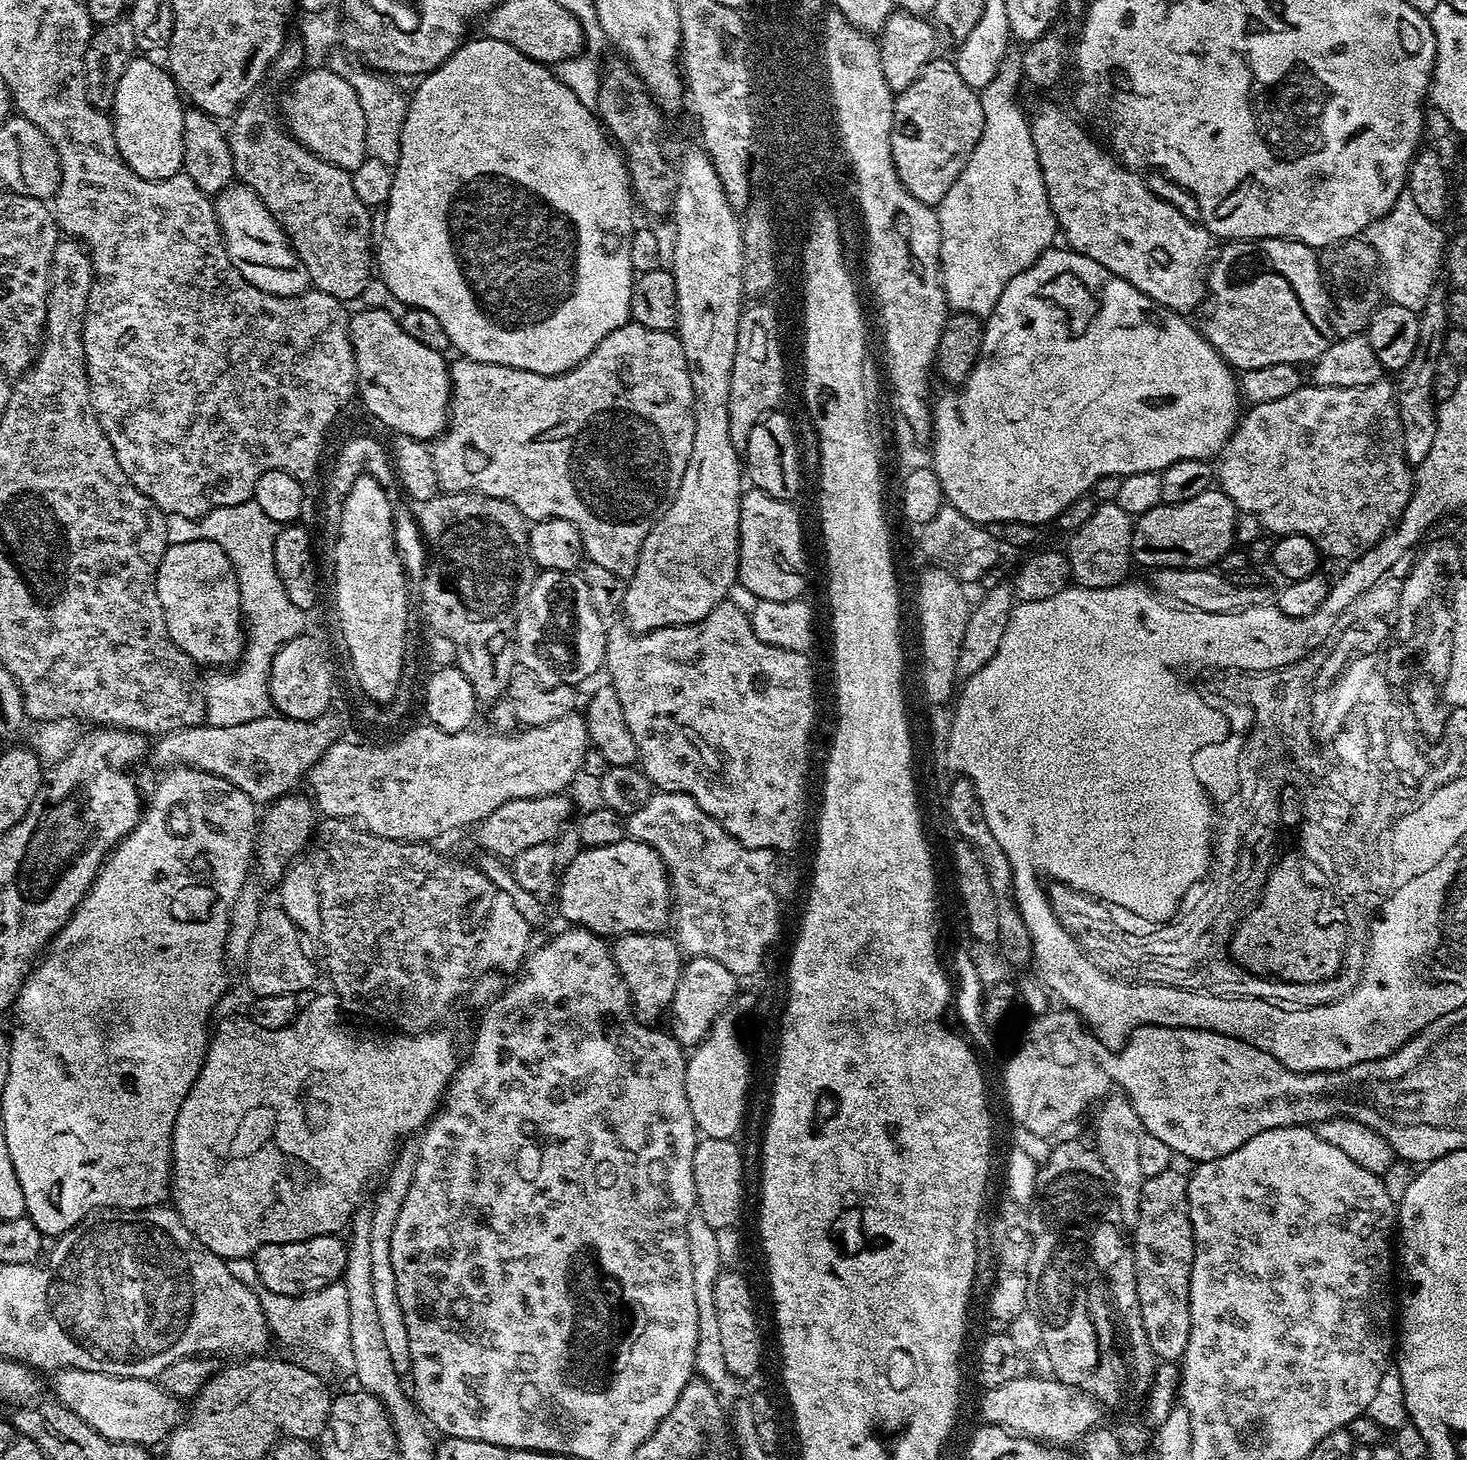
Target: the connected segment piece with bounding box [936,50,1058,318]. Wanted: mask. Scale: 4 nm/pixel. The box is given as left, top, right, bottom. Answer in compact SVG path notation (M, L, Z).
M1009 51L1001 65L998 66L994 78L979 93L980 101L982 102L982 114L984 115L982 138L978 138L978 146L974 146L974 150L970 154L970 158L966 162L962 174L958 174L954 186L950 186L950 190L946 190L946 198L942 198L942 202L936 208L936 217L940 223L940 280L944 284L944 297L948 299L948 307L952 312L965 312L966 314L974 314L981 318L987 318L994 310L994 306L998 306L998 298L1002 298L1002 290L1006 290L1008 283L1018 274L1025 272L1042 253L1049 251L1054 244L1052 239L1058 236L1056 215L1053 214L1052 207L1048 201L1046 186L1042 178L1042 170L1038 162L1038 154L1034 150L1032 126L1026 112L1020 109L1020 104L1016 101L1016 87L1022 84L1020 57L1021 53L1019 51Z

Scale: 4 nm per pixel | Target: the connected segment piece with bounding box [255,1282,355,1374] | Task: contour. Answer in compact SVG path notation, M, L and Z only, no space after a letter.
M342 1282L304 1296L275 1294L266 1286L255 1295L267 1318L269 1331L284 1344L304 1346L331 1360L340 1372L355 1371L352 1335L350 1334L349 1292Z

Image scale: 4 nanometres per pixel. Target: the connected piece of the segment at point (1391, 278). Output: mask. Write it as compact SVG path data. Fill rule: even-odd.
M1405 190L1391 210L1378 218L1364 231L1364 239L1374 246L1381 263L1384 290L1387 299L1417 314L1425 308L1426 302L1436 287L1446 247L1444 236L1437 221L1422 213L1414 198Z

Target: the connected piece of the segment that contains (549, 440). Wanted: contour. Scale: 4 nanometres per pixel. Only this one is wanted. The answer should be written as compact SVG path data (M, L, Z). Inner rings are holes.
M635 322L623 324L618 330L614 330L610 334L606 334L606 338L602 338L600 345L590 353L581 364L570 369L569 372L562 372L558 376L547 376L546 374L534 374L530 370L518 370L510 366L498 366L490 362L478 362L467 358L457 359L457 364L451 365L451 405L450 415L447 427L440 433L438 439L431 445L432 457L434 458L434 468L438 470L438 480L441 489L444 492L481 492L484 496L493 496L494 498L502 498L506 502L510 502L513 506L524 515L525 520L535 522L537 520L565 520L570 522L580 531L580 537L584 543L584 550L587 559L591 563L598 566L606 566L606 570L612 571L614 574L625 578L631 576L635 570L636 564L640 561L640 551L644 545L644 539L650 534L650 530L660 521L660 515L668 509L674 502L674 498L678 494L678 486L682 486L682 474L686 474L686 466L690 462L690 450L694 446L694 406L696 399L694 398L694 390L692 389L692 379L690 378L690 370L688 369L688 359L680 345L680 337L675 331L663 332L662 330L650 330L646 326Z

